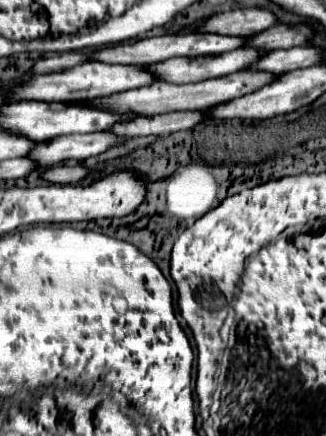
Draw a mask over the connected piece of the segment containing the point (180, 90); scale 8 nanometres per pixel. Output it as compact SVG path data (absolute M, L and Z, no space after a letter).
M241 70L235 74L227 74L221 78L211 78L203 80L197 84L167 84L167 82L157 82L145 88L137 88L131 92L119 92L107 98L97 98L95 106L107 108L113 112L139 112L141 116L155 116L163 112L175 112L175 110L199 110L199 108L209 108L219 102L227 102L239 96L245 96L247 92L257 92L257 88L263 88L263 84L271 84L275 78L273 72L259 72L259 70Z

